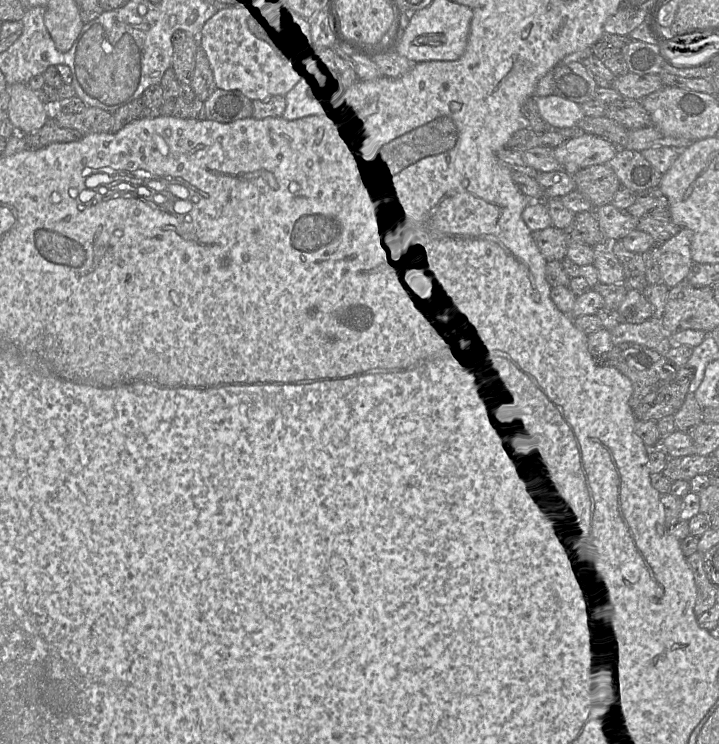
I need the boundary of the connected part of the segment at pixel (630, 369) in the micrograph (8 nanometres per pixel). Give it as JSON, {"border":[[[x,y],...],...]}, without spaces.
{"border":[[[620,343],[601,355],[595,362],[604,367],[613,367],[626,376],[632,384],[629,405],[638,421],[658,421],[673,416],[682,406],[693,378],[692,369],[676,366],[665,354],[635,343]]]}

